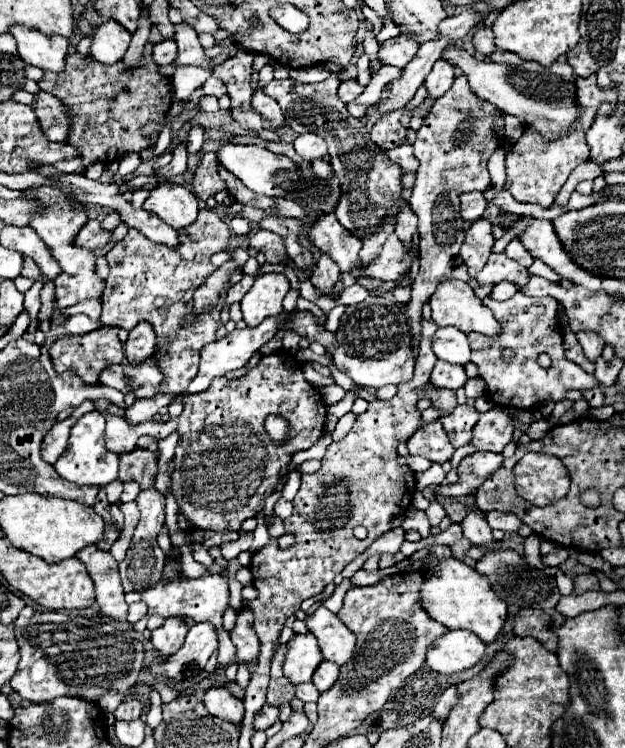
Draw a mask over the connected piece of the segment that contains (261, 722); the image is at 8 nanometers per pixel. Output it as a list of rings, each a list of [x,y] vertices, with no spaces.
[[[263,705],[261,711],[255,715],[253,729],[255,729],[255,731],[265,731],[265,729],[269,729],[269,727],[277,721],[277,715],[279,715],[279,709],[277,709],[277,707]]]

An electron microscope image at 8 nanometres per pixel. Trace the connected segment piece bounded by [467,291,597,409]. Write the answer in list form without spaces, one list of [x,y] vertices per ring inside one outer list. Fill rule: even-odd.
[[[517,291],[507,301],[493,301],[487,297],[485,305],[501,323],[501,335],[487,337],[479,333],[467,333],[467,339],[471,345],[471,361],[477,365],[479,377],[485,381],[489,399],[495,405],[511,409],[535,409],[547,399],[561,401],[569,389],[585,391],[597,385],[593,375],[585,373],[577,363],[565,359],[561,325],[557,321],[559,303],[553,297],[527,297]],[[507,347],[513,351],[513,359],[509,363],[503,361],[503,349]],[[541,353],[547,353],[553,359],[549,369],[543,369],[537,363]]]

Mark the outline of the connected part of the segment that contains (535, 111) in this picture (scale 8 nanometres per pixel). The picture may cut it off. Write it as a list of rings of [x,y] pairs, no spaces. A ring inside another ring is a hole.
[[[459,45],[447,47],[443,59],[463,71],[471,91],[477,97],[497,105],[503,113],[515,115],[523,125],[535,127],[545,139],[559,139],[581,115],[581,109],[575,101],[575,73],[567,63],[553,63],[551,67],[543,67],[533,61],[521,63],[517,67],[485,63],[463,51]]]

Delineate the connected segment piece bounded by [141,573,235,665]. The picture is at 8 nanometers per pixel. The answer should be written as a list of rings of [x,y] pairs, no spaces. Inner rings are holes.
[[[181,573],[175,579],[167,579],[161,575],[161,579],[151,585],[149,589],[145,589],[141,593],[141,599],[147,603],[149,607],[149,615],[161,615],[161,617],[173,617],[173,615],[183,615],[193,619],[195,623],[199,621],[207,621],[213,623],[215,631],[217,631],[217,641],[219,641],[219,663],[227,665],[233,657],[235,657],[235,647],[229,639],[229,633],[223,629],[223,613],[229,607],[229,579],[225,575],[213,575],[213,573],[205,573],[197,579],[189,579],[183,577]]]

